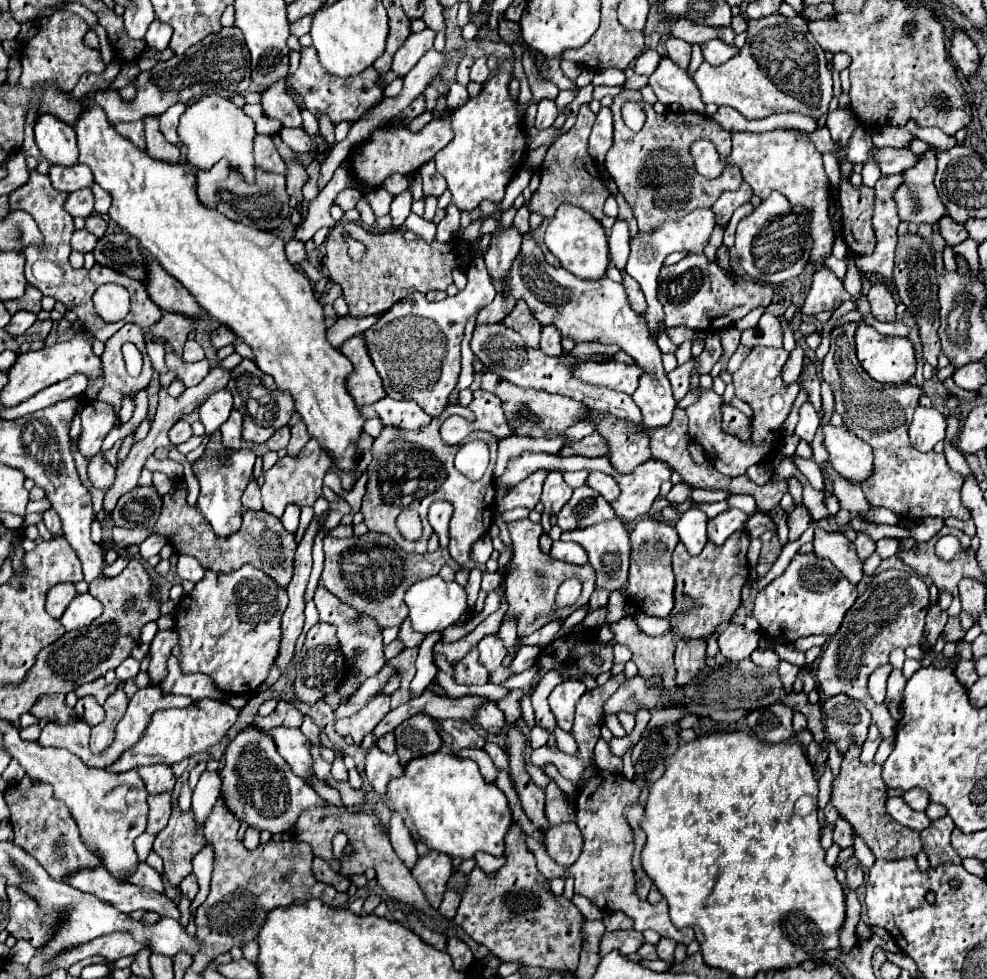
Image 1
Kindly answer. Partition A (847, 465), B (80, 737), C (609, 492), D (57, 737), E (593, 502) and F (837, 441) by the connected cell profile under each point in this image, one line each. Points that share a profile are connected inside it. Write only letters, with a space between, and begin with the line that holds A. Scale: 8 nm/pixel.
A F
B D
C
E

